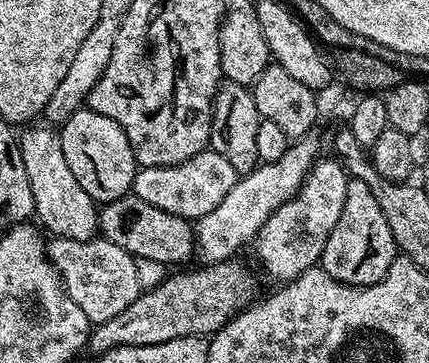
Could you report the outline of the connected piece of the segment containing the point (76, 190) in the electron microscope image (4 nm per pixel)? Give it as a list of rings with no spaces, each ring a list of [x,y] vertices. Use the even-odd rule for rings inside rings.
[[[31,126],[26,129],[31,131],[20,135],[24,168],[28,173],[28,184],[31,185],[35,203],[34,215],[47,232],[51,231],[49,233],[51,236],[86,243],[99,234],[99,204],[95,203],[92,197],[88,197],[88,193],[84,193],[84,188],[80,181],[76,181],[72,169],[68,169],[68,161],[64,161],[61,134],[53,126],[41,126]]]

